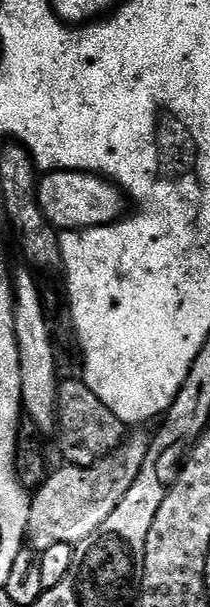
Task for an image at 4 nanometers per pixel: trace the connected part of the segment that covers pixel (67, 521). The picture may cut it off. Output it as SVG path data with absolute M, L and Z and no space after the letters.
M133 430L114 452L96 460L90 468L61 466L58 472L57 469L50 471L41 487L31 496L28 543L43 553L60 544L76 546L99 530L99 526L107 522L107 514L111 514L111 510L119 506L123 494L131 490L131 482L139 478L150 439L150 433L145 433L145 430Z

